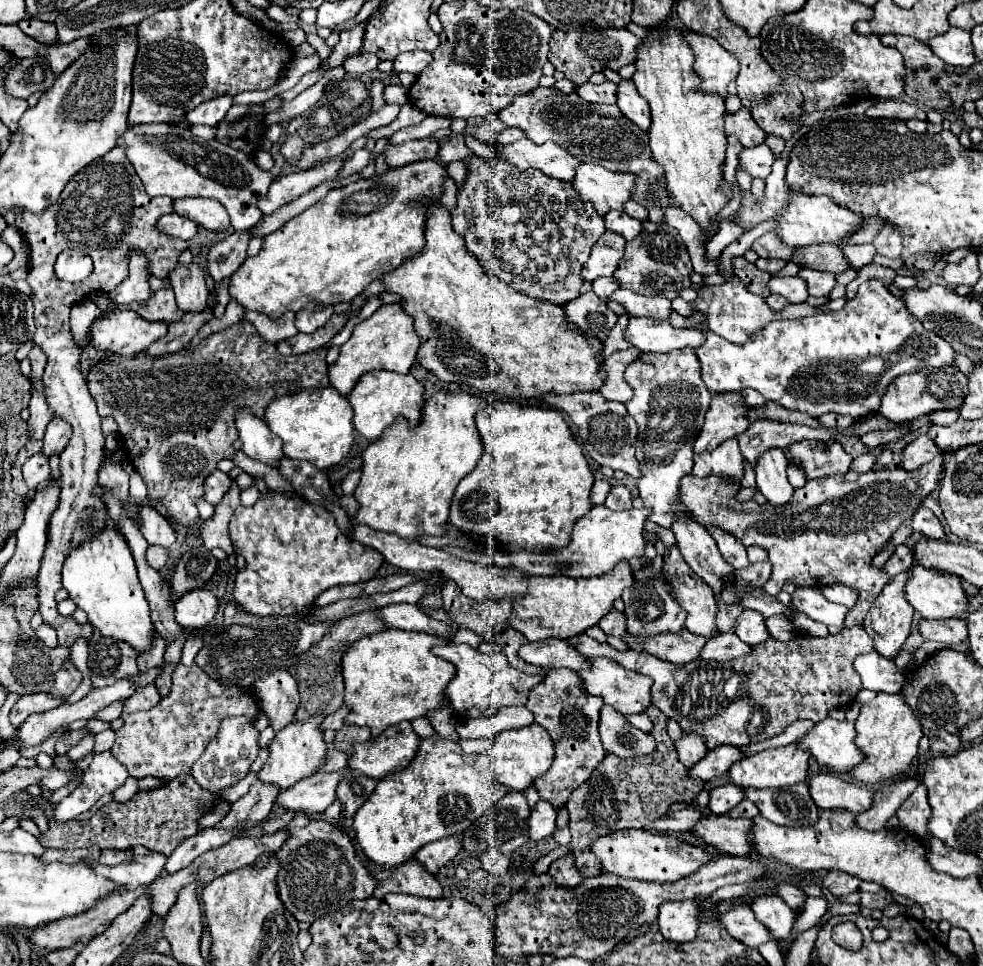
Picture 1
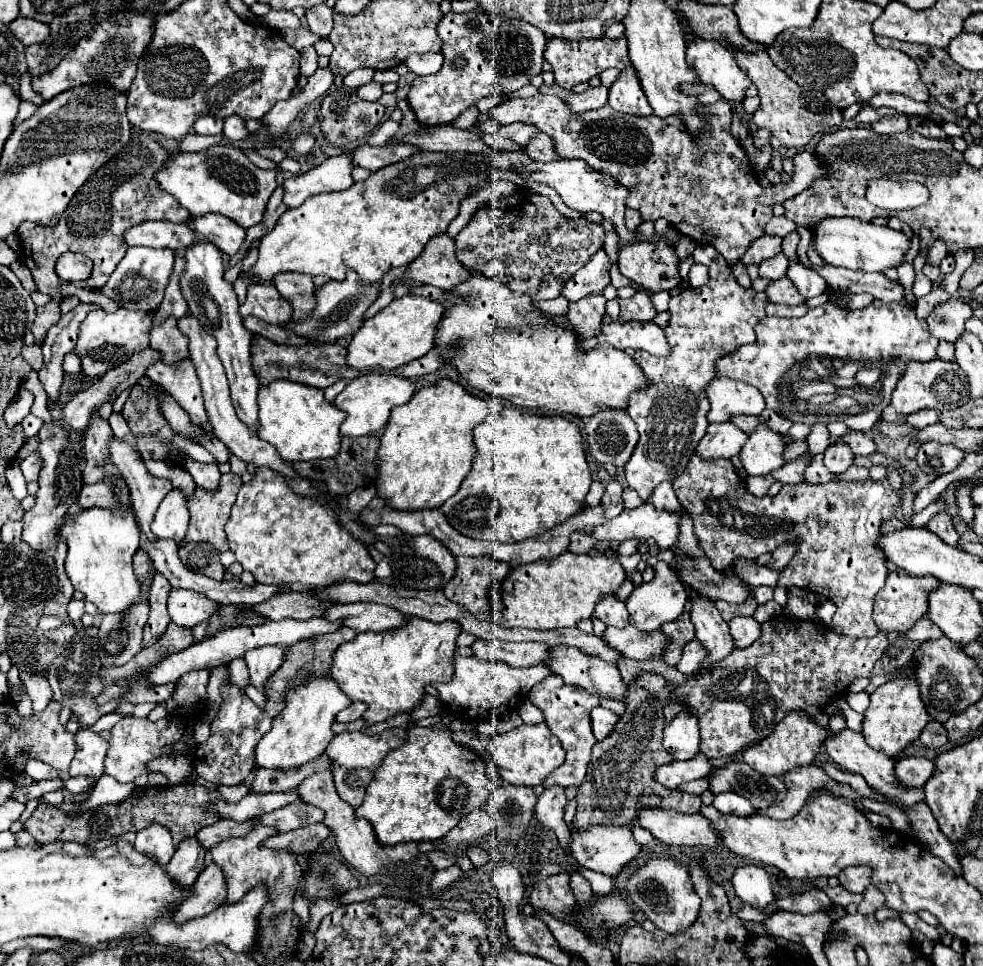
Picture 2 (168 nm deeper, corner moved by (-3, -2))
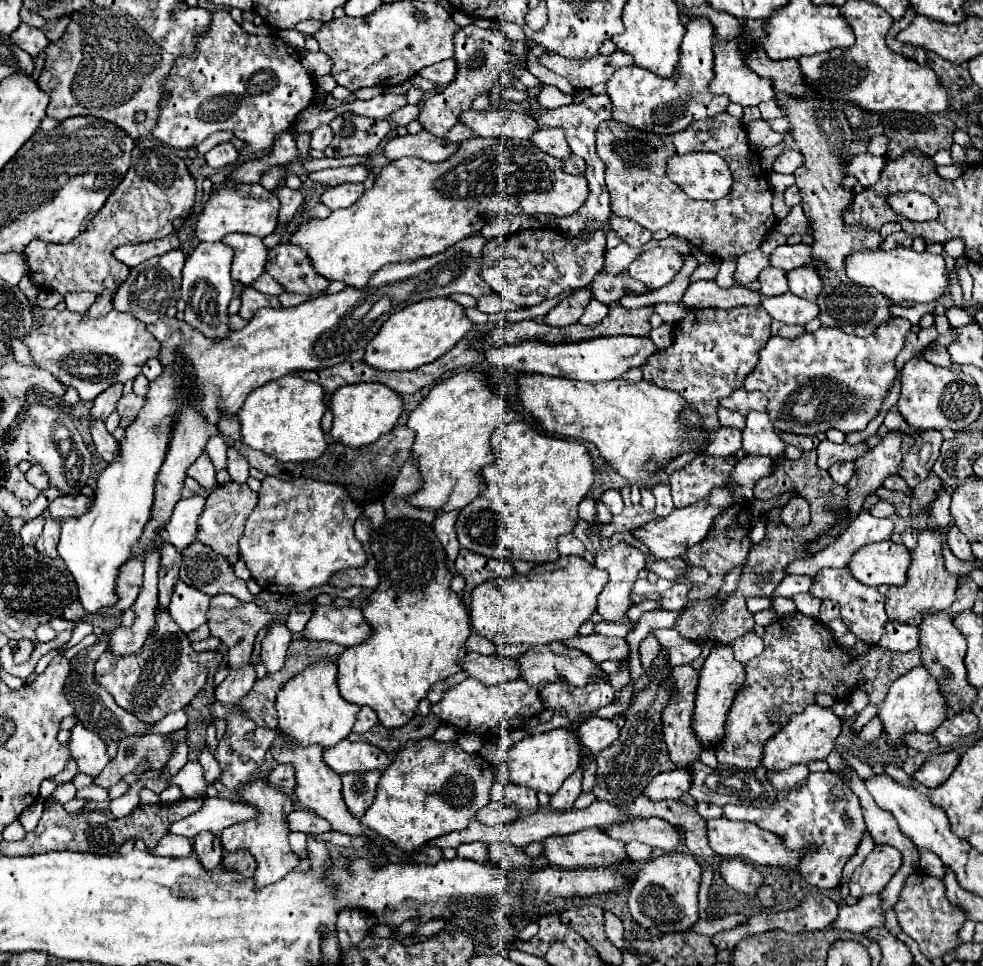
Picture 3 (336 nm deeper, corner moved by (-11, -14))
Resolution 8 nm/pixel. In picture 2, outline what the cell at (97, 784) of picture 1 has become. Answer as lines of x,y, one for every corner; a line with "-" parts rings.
79,728
75,734
75,758
71,762
69,774
71,776
103,776
103,758
107,740
95,734
91,728

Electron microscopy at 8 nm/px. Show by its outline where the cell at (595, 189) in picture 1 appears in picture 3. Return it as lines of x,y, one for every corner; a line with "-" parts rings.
473,138
461,142
457,156
445,162
431,164
419,158
401,158
389,162
379,174
371,190
351,204
349,208
333,210
325,220
311,218
291,234
289,242
303,248
313,264
313,268
329,282
341,280
351,288
365,288
371,274
387,264
413,262
419,258
429,258
445,252
463,238
469,238
481,230
485,222
495,216
505,214
553,214
571,216
585,204
589,196
589,184
583,174
573,176
561,170
561,160
543,154
529,140
509,140
509,138

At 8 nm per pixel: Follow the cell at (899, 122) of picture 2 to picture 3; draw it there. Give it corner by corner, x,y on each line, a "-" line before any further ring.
879,134
869,140
868,152
875,156
885,156
887,146
889,146
889,140
885,140
885,134

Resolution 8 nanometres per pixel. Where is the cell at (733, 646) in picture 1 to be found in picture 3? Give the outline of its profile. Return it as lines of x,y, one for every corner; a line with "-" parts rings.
673,628
667,630
653,630
661,646
669,652
669,664
681,666
693,662
701,654
701,646
695,642
685,642

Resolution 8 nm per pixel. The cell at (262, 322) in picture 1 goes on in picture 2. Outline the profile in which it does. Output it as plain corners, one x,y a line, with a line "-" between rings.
253,284
247,288
247,300
239,306
241,316
257,316
265,322
283,326
291,320
293,308
287,300
281,300
281,294
273,284

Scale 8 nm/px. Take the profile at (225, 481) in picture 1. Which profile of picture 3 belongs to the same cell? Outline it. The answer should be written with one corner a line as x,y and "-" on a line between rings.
201,454
191,468
187,470
187,476
191,476
193,480
197,480
205,490
215,490
217,488
217,478
215,478
215,468
209,460
207,454

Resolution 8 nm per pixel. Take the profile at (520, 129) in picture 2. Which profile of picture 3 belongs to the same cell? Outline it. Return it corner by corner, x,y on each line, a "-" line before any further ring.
561,128
537,130
529,140
533,140
533,144
537,148
541,148
541,152
545,152
549,156
553,156
553,154
559,154
559,158
569,156
569,146
565,144
565,136
563,136

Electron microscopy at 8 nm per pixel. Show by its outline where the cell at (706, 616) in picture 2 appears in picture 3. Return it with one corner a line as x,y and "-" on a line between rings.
715,644
699,672
699,686
695,694
693,730
699,736
701,744
715,746
719,738
723,736
723,724
725,724
727,710
735,698
735,692
741,688
743,680
745,680
745,668
741,662
733,658
733,648
729,644

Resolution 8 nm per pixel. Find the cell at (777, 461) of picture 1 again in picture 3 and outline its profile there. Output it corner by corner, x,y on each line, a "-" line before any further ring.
751,412
747,416
747,426
743,430
743,450
753,456
773,458
781,464
785,458
787,444
775,432
769,416
765,412

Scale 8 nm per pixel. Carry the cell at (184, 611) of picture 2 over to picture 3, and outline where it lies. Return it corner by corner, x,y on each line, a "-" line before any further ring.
177,582
177,588
173,590
169,614
177,622
177,626
189,634
197,630
201,624
207,622
207,610
209,610
209,596
187,586
185,582

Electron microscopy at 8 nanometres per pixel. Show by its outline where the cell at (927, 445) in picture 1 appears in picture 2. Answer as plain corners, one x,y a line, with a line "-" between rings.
925,442
919,448
917,454
917,464
925,474
947,474
951,470
955,470
961,460
965,458
965,454
953,446
953,444
941,444
941,442

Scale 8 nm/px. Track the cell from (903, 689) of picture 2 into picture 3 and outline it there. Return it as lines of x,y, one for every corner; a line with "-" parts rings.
919,666
919,668
913,668
913,672
907,672
905,676
901,676
901,680
891,684
887,698
879,706
877,716
883,722
883,732
885,732
885,740
887,740
889,748
897,750
897,748
905,746
905,736
909,732
933,734
939,728
939,724
947,718
947,712
945,712
943,696
937,690
935,678
931,678
925,672
925,668

